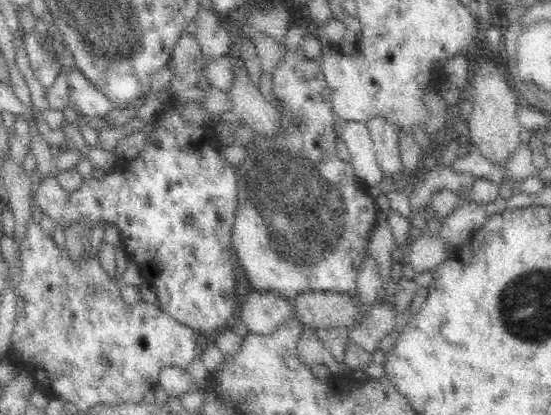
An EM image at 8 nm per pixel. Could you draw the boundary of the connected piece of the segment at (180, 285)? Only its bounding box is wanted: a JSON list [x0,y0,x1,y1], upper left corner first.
[32,33,237,338]

